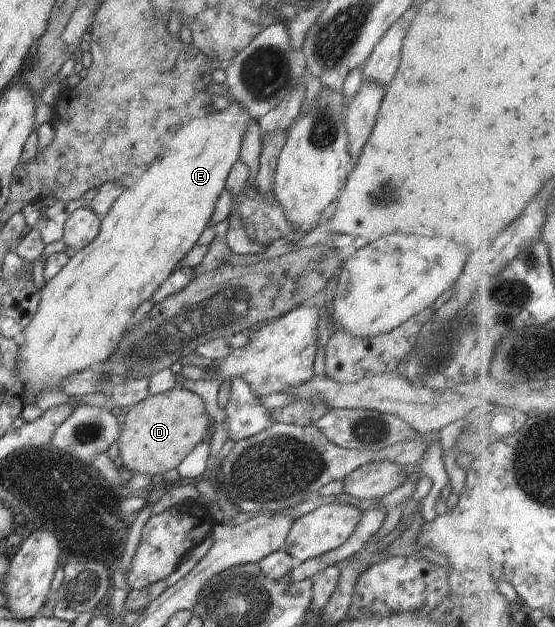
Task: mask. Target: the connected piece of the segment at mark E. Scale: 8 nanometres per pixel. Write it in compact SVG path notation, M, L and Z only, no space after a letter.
M232 99L224 111L214 111L202 119L186 121L166 145L164 155L150 165L134 187L123 190L112 204L110 211L101 219L96 239L70 258L58 275L46 281L36 313L22 329L21 338L17 341L16 379L22 383L20 397L24 407L36 405L36 395L40 395L40 391L50 387L60 389L62 381L72 373L104 363L116 353L118 343L128 333L134 311L143 302L152 299L154 291L178 268L184 255L196 245L207 228L218 196L225 189L228 173L239 159L244 133L254 121L248 117L248 111Z

